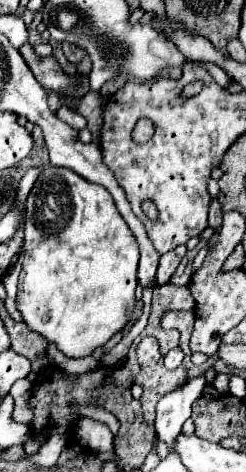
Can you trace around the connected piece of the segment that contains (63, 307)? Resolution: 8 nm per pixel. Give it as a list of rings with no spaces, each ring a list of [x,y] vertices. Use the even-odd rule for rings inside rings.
[[[46,165],[44,171],[40,173],[40,177],[36,179],[28,201],[26,201],[26,215],[24,215],[26,223],[24,223],[24,265],[20,271],[20,281],[18,281],[18,295],[16,295],[16,307],[22,313],[22,321],[28,325],[30,331],[38,333],[40,337],[44,337],[48,343],[54,343],[56,349],[60,349],[66,357],[72,359],[80,359],[80,357],[88,357],[92,355],[94,349],[102,347],[108,339],[112,339],[118,331],[122,331],[126,327],[126,323],[132,317],[134,311],[134,291],[136,291],[136,269],[138,269],[138,243],[136,237],[132,235],[132,231],[128,229],[126,221],[120,217],[110,193],[102,187],[102,185],[94,185],[90,181],[80,179],[76,173],[72,173],[70,169],[60,169],[60,167],[52,167]],[[73,211],[73,214],[68,223],[60,223],[60,215]]]

